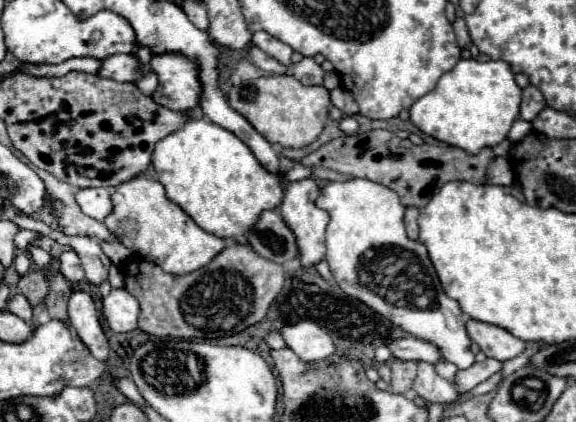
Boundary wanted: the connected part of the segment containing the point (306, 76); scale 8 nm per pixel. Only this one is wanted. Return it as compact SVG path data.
M305 57L297 65L293 65L293 77L303 85L323 85L323 75L323 69L311 57Z

